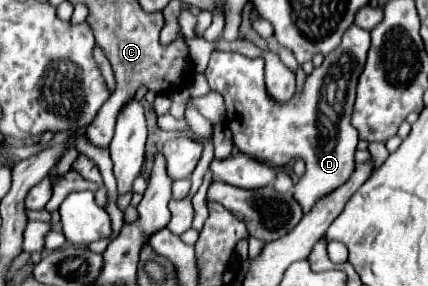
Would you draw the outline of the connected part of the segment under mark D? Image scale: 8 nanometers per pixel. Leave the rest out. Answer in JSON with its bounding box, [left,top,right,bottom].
[206,25,370,215]

